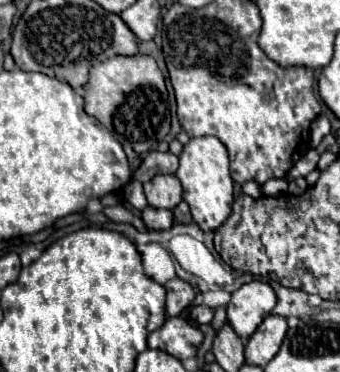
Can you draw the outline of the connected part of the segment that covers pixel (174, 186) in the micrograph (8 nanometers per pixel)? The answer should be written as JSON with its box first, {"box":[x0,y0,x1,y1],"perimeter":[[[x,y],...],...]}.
{"box":[143,175,181,209],"perimeter":[[[157,175],[149,183],[143,185],[147,203],[151,207],[175,209],[181,203],[181,183],[175,175]]]}

